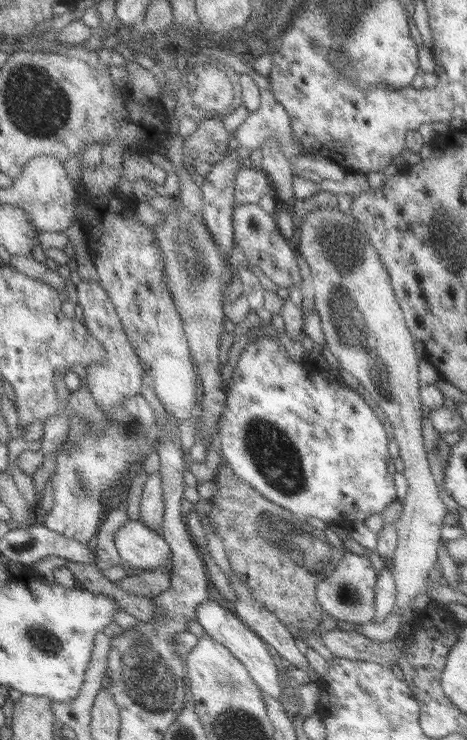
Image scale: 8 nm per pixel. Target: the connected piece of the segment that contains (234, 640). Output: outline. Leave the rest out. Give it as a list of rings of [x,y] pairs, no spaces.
[[[205,600],[205,603],[195,607],[195,622],[203,628],[205,636],[214,642],[221,644],[231,656],[237,659],[248,672],[251,680],[257,685],[262,694],[279,702],[281,699],[281,689],[277,683],[277,670],[273,665],[272,652],[265,645],[259,636],[256,636],[250,629],[247,629],[231,612],[226,604],[220,605],[213,601]]]

